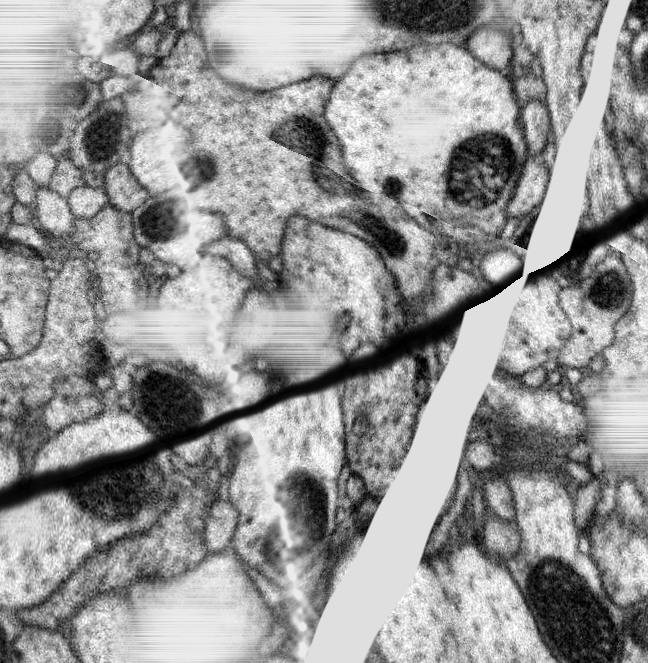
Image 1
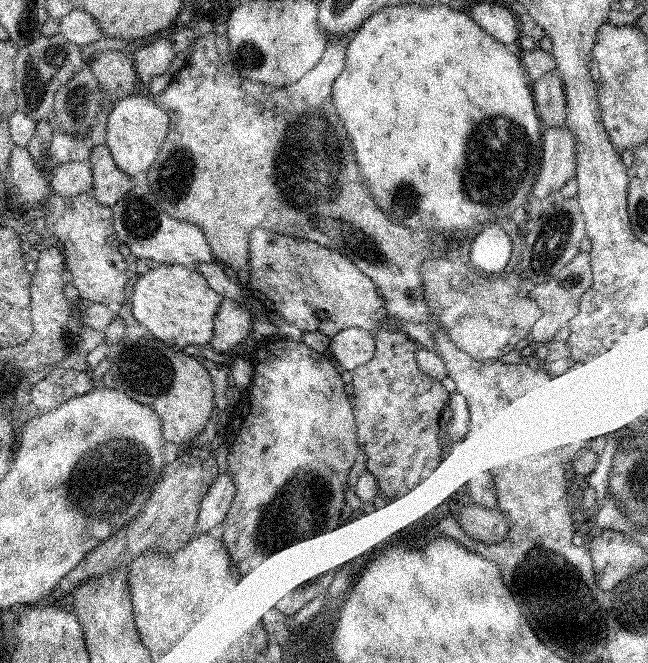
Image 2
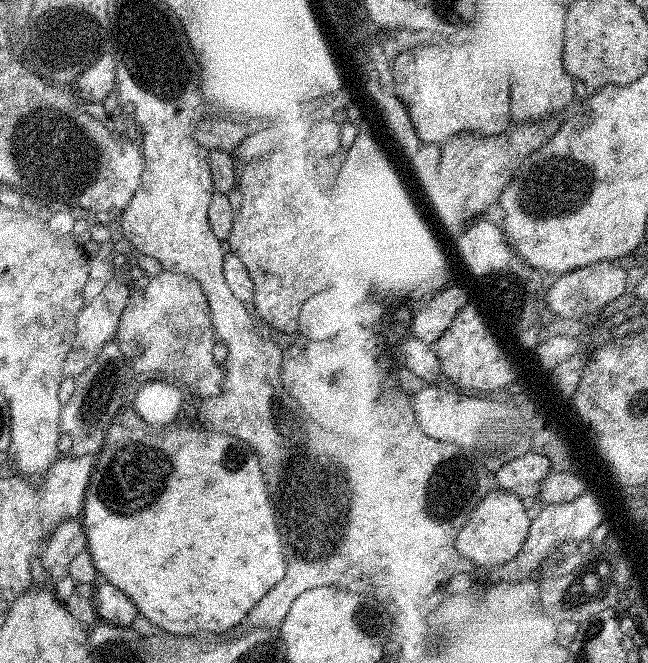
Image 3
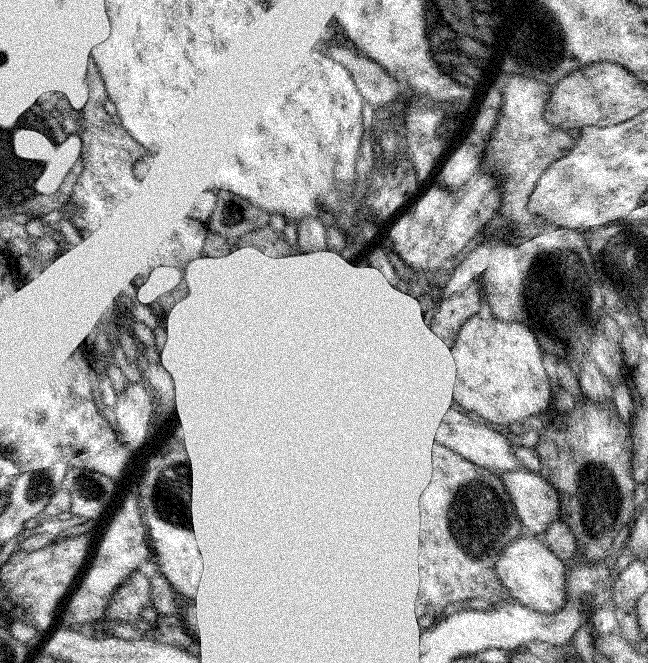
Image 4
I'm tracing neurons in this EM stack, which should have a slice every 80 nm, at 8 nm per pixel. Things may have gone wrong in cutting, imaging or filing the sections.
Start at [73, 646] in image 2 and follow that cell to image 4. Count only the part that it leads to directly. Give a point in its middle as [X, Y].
[598, 97]

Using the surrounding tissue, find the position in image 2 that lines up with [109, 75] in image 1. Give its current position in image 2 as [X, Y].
[90, 40]

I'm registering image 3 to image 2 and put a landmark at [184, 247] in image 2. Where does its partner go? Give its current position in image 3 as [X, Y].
[450, 408]

